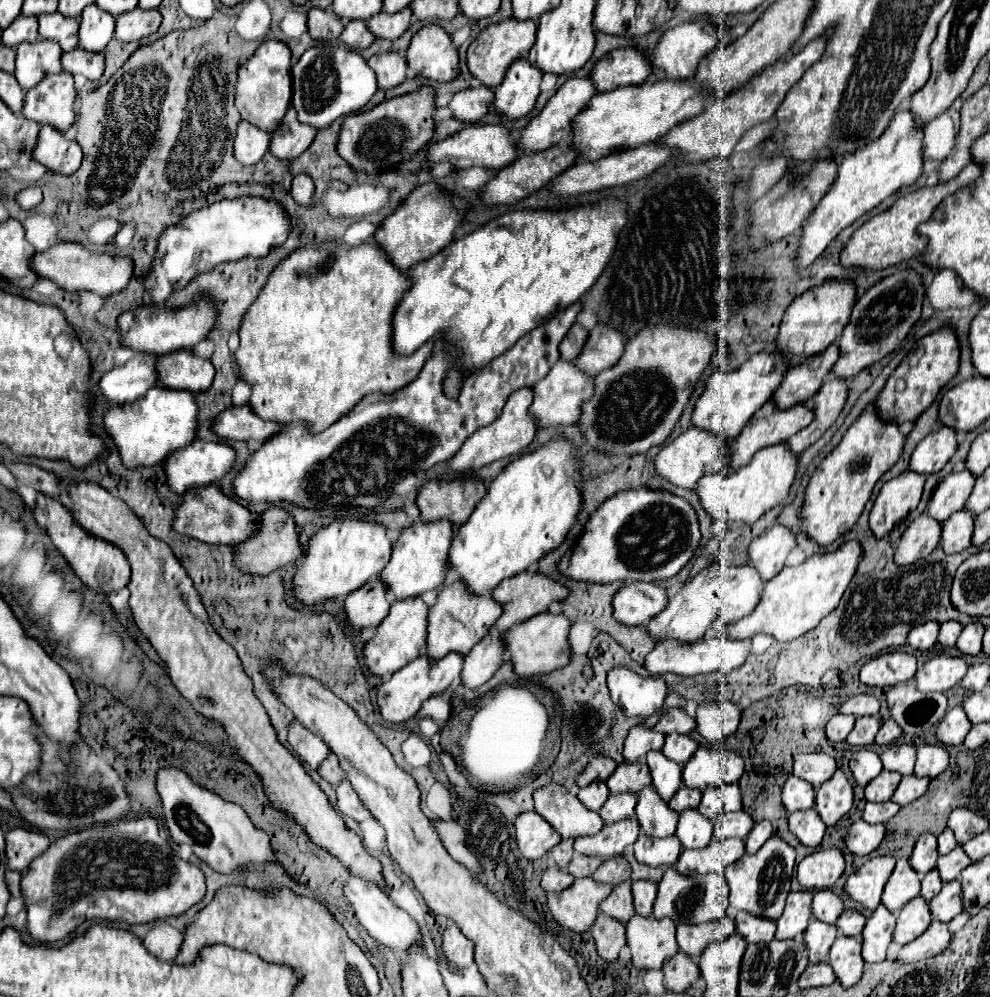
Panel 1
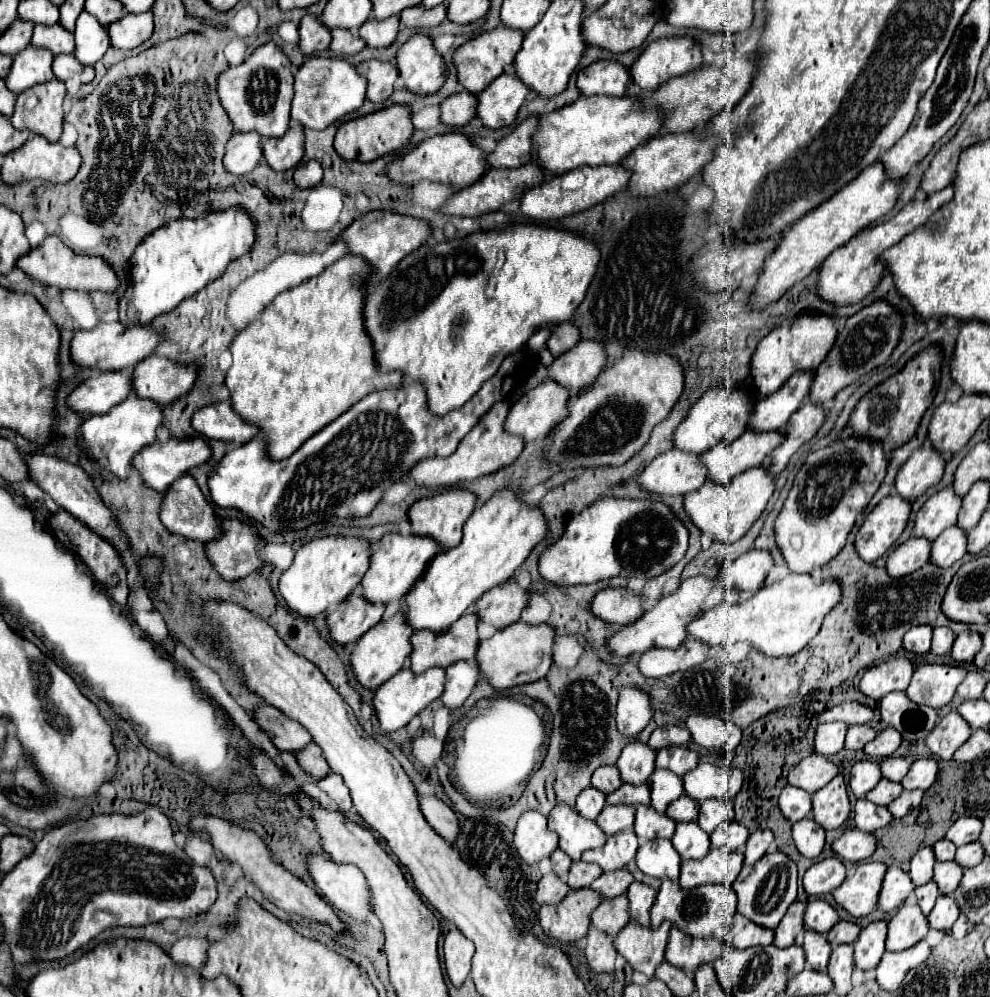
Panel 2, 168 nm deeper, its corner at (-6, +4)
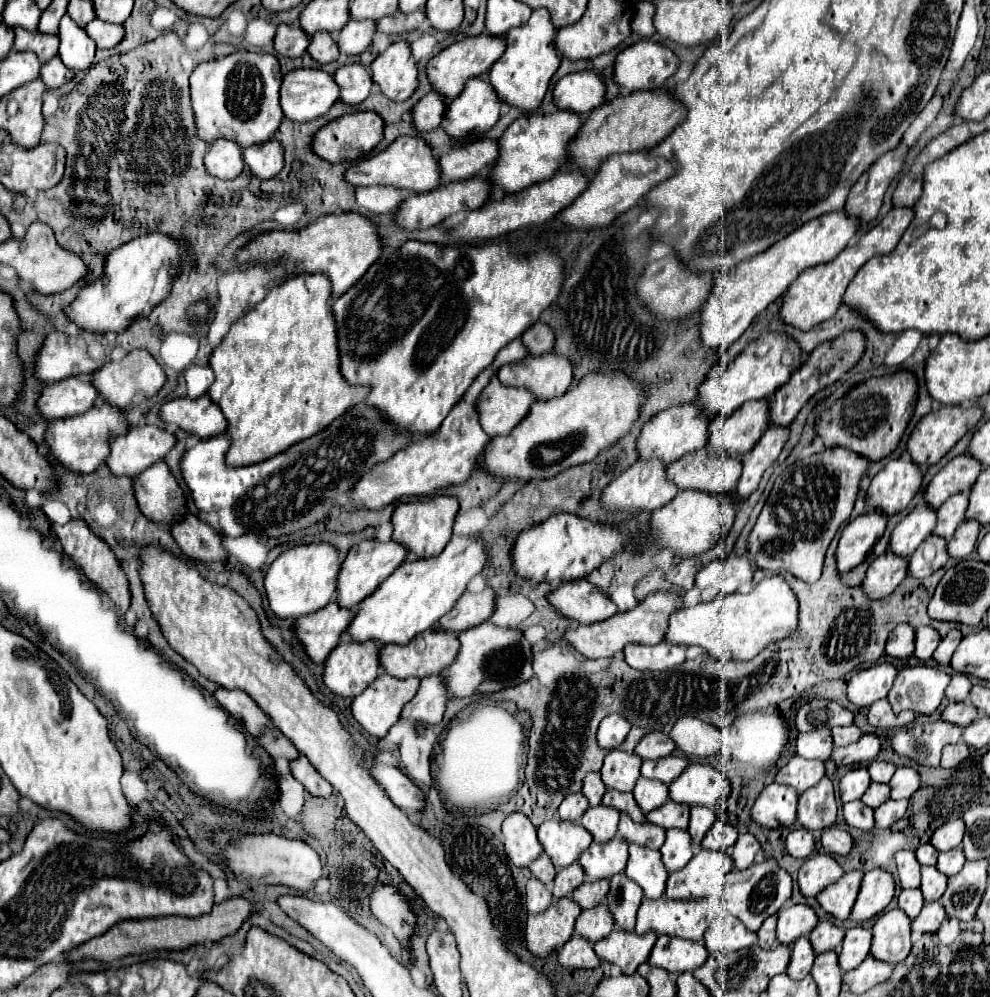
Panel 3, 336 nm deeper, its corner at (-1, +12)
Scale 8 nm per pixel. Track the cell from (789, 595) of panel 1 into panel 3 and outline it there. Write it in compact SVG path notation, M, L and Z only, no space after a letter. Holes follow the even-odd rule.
M766 577L750 593L740 595L718 595L712 601L698 603L694 607L678 609L668 617L668 629L664 641L674 645L698 645L710 657L718 659L724 651L730 653L734 661L748 661L756 657L768 643L788 637L798 625L798 601L786 581L776 577Z

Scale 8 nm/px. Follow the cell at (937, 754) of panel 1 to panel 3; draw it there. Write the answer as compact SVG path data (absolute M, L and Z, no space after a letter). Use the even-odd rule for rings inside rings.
M898 767L888 785L892 799L910 799L920 787L920 777L914 767Z

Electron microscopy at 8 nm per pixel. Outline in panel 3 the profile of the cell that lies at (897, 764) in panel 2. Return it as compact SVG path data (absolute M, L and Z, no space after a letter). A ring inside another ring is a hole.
M874 761L870 767L868 767L868 773L870 773L870 779L876 781L876 783L888 783L894 775L896 767L892 763L884 763L884 761Z

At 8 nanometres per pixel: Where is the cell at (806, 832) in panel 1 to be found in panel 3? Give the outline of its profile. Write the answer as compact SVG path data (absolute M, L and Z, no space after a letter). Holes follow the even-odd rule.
M794 829L786 837L786 851L796 859L806 859L814 851L814 837L806 829Z

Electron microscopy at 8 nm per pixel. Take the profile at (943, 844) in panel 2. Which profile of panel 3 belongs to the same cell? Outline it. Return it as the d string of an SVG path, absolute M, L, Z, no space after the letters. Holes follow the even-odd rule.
M926 843L926 845L922 845L922 847L916 849L916 859L918 859L922 865L936 865L938 851L936 851L930 843Z

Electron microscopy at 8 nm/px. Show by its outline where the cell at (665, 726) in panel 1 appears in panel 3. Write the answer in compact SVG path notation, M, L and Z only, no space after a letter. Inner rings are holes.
M654 731L654 733L648 733L642 737L642 741L636 745L634 753L640 759L662 759L662 757L668 757L674 751L674 747L676 745L670 737Z

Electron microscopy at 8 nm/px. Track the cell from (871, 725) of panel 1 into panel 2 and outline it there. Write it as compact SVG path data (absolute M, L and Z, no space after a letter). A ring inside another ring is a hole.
M853 725L853 727L849 727L849 731L847 731L847 739L845 739L845 747L847 749L853 749L853 751L857 751L857 749L863 749L871 739L875 739L875 735L877 735L877 731L871 727L871 725Z

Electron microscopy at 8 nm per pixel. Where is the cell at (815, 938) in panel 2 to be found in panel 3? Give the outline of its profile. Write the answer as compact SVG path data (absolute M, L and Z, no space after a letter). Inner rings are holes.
M800 937L796 943L794 943L794 949L792 949L792 957L790 957L790 963L788 963L788 969L786 973L790 975L790 979L804 979L810 969L812 969L812 963L814 963L816 955L812 953L812 947L810 947L810 941L806 937Z

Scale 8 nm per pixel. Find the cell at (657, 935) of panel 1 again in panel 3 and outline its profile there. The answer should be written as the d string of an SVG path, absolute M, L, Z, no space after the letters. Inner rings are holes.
M614 929L606 939L600 939L594 945L594 953L598 959L618 965L624 975L636 973L638 965L644 963L656 943L656 933L636 935L634 931Z

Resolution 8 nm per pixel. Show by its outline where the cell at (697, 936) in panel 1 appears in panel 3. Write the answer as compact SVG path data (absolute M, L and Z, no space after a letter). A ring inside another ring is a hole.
M660 935L652 947L648 963L652 967L666 969L674 977L704 965L706 957L708 951L702 941L684 941L680 937Z

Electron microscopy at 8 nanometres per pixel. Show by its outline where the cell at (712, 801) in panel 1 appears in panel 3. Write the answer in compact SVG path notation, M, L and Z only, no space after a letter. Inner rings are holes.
M692 807L690 809L690 825L688 825L688 833L692 837L692 847L698 849L702 837L708 833L708 829L712 827L712 823L716 821L714 811L710 811L708 807Z

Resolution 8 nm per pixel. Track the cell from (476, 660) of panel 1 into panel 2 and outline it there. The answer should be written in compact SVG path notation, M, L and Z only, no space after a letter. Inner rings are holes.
M461 661L447 667L447 683L441 695L447 709L455 711L463 705L463 701L471 695L477 681L481 679L481 671L477 671L477 661Z

